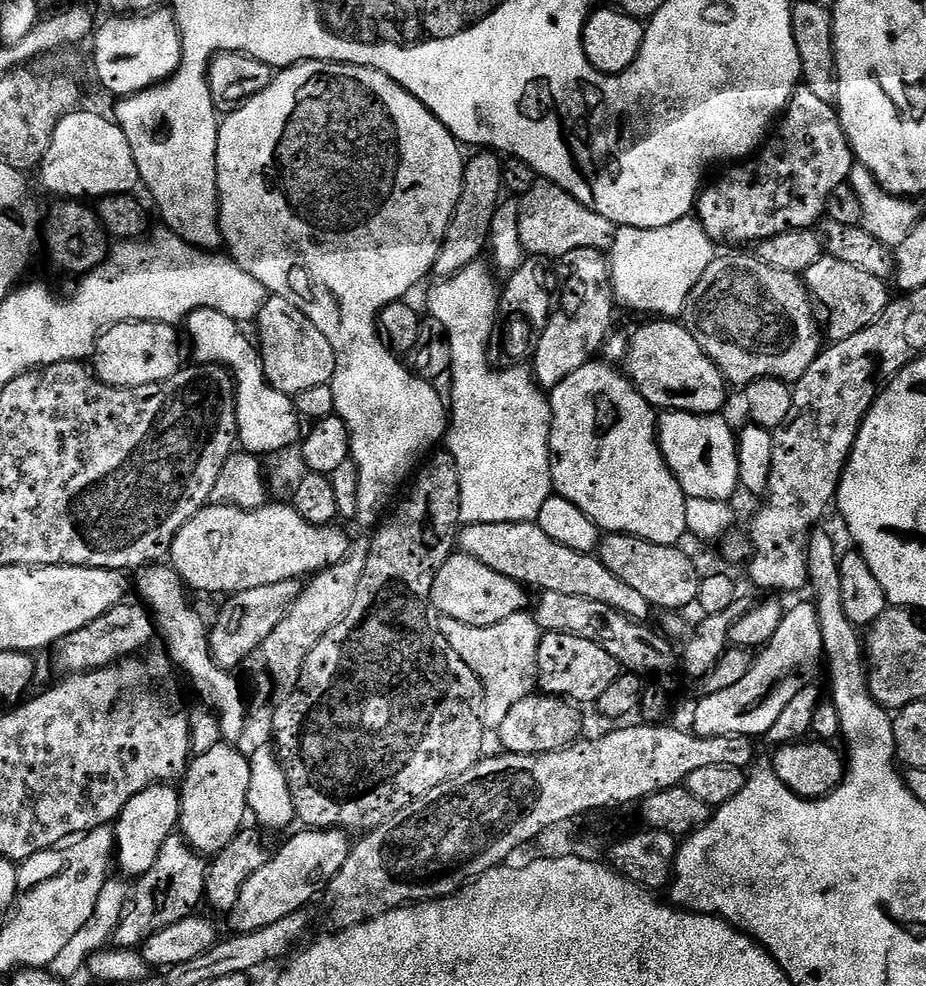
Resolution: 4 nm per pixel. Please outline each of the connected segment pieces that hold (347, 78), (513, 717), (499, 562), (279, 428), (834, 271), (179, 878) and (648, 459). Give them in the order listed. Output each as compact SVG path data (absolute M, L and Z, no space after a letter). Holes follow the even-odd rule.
M304 60L301 64L277 71L270 86L266 86L262 94L254 94L254 98L240 105L238 110L227 113L220 124L216 177L220 187L220 231L223 243L226 248L228 244L227 251L239 268L262 282L269 294L294 302L294 306L298 306L298 310L302 310L302 314L306 314L306 318L310 318L310 322L314 322L314 326L318 326L322 334L326 334L326 342L330 342L336 359L336 373L333 374L331 383L336 403L335 415L340 416L342 422L346 422L348 437L352 440L350 459L358 466L358 514L355 523L369 530L375 529L381 523L380 507L395 494L396 487L404 479L407 481L413 475L414 469L421 463L420 452L426 451L427 448L435 449L435 444L445 439L450 423L445 397L443 400L436 393L437 385L415 375L411 368L402 363L401 357L393 354L384 345L378 321L380 311L386 305L393 304L396 300L404 300L407 292L415 284L422 283L428 272L430 276L435 269L436 259L444 244L454 210L458 206L458 198L462 194L466 156L460 151L461 145L451 130L401 84L373 68L363 68L357 64L333 64L331 60Z
M527 694L515 703L498 729L500 744L504 747L501 749L514 756L541 756L569 748L581 739L583 733L580 731L584 728L584 716L579 711L583 712L573 701L565 700L563 696Z
M482 522L481 524L464 524L458 533L458 548L470 558L478 558L482 566L490 566L490 570L498 570L498 574L506 574L506 578L514 578L514 582L524 585L529 590L540 588L541 593L578 594L578 598L590 598L594 602L602 602L624 616L637 622L647 621L650 606L638 590L626 586L606 566L602 566L599 555L570 550L570 546L562 546L562 542L554 542L549 538L546 530L542 530L535 522Z
M203 308L194 310L186 318L188 336L192 339L192 352L202 364L218 364L234 373L236 382L236 431L238 444L243 451L263 454L277 454L282 449L295 445L301 439L301 417L296 415L293 397L274 390L264 377L260 361L260 349L243 332L235 320L218 314L216 310ZM252 343L252 344L251 344Z
M827 254L821 256L818 262L814 262L814 266L810 266L810 270L803 273L802 279L808 285L813 301L819 307L821 304L828 315L826 336L832 342L850 338L850 334L858 334L858 330L873 324L890 299L889 285L885 281L874 278L874 274L866 274L866 270L858 270L858 266L838 262L838 258Z
M183 835L168 836L166 842L162 842L162 850L158 850L158 858L154 858L154 866L135 881L136 889L116 924L115 947L139 949L150 934L158 934L158 930L166 930L166 926L174 926L174 922L193 915L204 900L207 877L205 857Z
M594 359L582 366L582 370L574 370L570 378L551 389L552 429L548 457L555 495L566 498L566 502L574 502L574 506L605 533L621 532L646 542L679 545L680 539L689 535L687 499L660 449L657 409L642 398L640 391L617 365L616 369L612 364L603 364L602 360Z

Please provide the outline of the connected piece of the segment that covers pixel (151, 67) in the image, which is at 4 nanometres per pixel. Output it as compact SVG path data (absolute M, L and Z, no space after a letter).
M167 7L139 14L116 14L113 20L95 29L96 53L92 64L100 84L116 98L133 96L142 90L169 80L176 73L182 58L182 42L177 17Z

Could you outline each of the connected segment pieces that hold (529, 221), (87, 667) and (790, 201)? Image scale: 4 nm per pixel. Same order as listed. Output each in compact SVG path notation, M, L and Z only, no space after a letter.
M546 179L535 183L530 191L522 196L520 203L519 233L521 235L521 246L523 251L532 258L559 258L570 254L570 250L598 250L604 252L611 249L616 237L617 225L610 222L610 218L602 218L594 210L582 206L566 190L559 188Z
M125 602L106 610L102 618L94 618L94 622L86 622L82 630L74 630L74 634L63 636L54 645L56 664L61 673L75 674L77 672L92 672L95 668L109 668L119 660L143 653L152 639L157 639L158 624L153 613L143 603Z
M801 86L792 93L787 108L779 117L778 127L771 133L767 143L751 158L729 167L732 169L721 180L714 181L712 185L709 183L701 191L698 197L700 225L713 242L733 240L736 244L749 246L755 246L778 234L786 234L790 230L812 228L825 219L828 199L834 190L838 190L838 186L847 181L853 163L852 147L844 133L839 111L833 105L822 102L814 90Z

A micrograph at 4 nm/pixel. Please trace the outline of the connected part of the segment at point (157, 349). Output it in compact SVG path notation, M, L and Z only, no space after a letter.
M132 320L129 324L112 325L96 341L94 355L90 360L94 375L103 384L115 388L163 384L182 367L180 340L176 337L176 331L171 324L156 324L152 320Z

